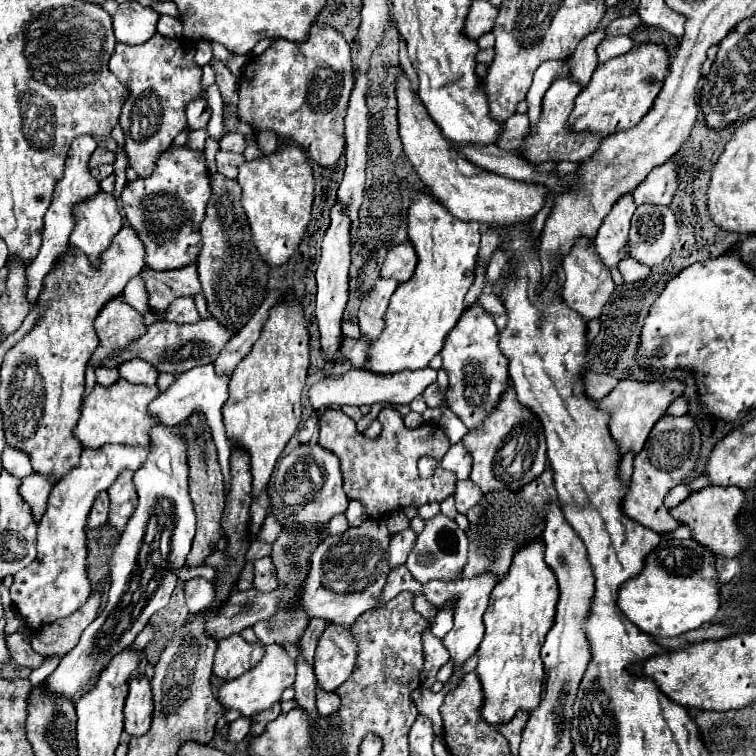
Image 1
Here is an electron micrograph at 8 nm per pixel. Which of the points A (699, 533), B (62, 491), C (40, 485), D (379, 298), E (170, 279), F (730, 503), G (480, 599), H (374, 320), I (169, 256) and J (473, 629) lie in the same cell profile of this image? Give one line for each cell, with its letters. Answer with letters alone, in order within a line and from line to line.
A F
B
C
D H
E
G J
I

